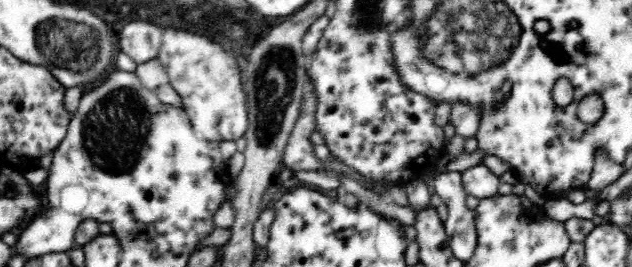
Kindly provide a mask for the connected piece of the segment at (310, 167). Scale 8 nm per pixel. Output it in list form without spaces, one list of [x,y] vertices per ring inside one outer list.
[[[307,86],[304,92],[304,105],[299,120],[295,123],[291,131],[287,146],[285,148],[284,156],[282,159],[283,164],[290,168],[292,171],[315,171],[319,170],[321,166],[321,159],[315,157],[313,153],[313,143],[309,141],[309,136],[315,132],[315,110],[316,102],[313,100],[313,93],[309,91],[310,86]]]

